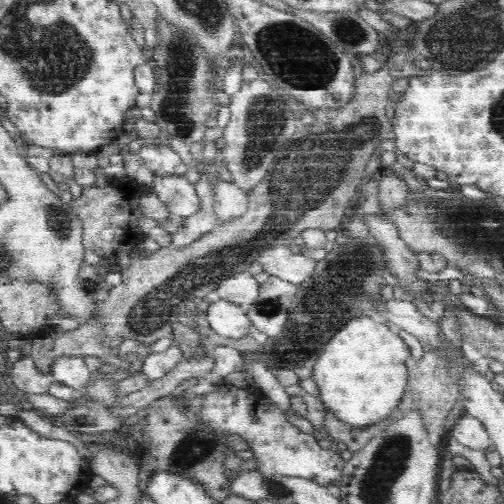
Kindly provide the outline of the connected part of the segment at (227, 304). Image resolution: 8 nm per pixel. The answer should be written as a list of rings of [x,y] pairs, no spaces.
[[[214,296],[204,316],[209,328],[222,337],[239,339],[250,335],[252,324],[246,314],[246,307]]]

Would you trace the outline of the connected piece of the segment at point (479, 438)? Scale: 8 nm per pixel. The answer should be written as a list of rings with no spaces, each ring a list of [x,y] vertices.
[[[464,414],[457,422],[450,434],[460,445],[477,451],[493,449],[493,443],[486,428],[476,418]]]

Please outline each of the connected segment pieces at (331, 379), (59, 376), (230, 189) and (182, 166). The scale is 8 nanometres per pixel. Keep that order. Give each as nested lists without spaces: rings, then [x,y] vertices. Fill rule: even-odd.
[[[368,316],[353,317],[323,346],[313,366],[311,379],[316,382],[324,409],[344,425],[364,429],[387,420],[404,400],[410,373],[406,360],[409,346],[396,331]]]
[[[64,354],[58,360],[54,360],[50,376],[53,381],[72,388],[80,388],[86,386],[94,374],[90,373],[83,356]]]
[[[218,182],[214,186],[213,211],[217,216],[218,224],[228,222],[230,219],[243,215],[247,209],[247,194],[242,192],[231,182]]]
[[[168,144],[142,145],[137,155],[153,173],[153,175],[185,176],[188,166],[182,157]]]

